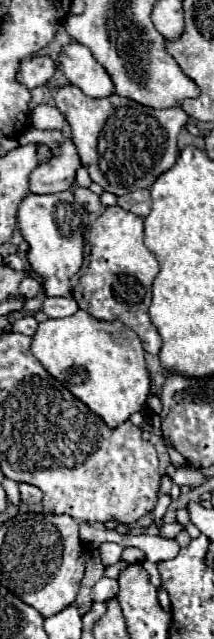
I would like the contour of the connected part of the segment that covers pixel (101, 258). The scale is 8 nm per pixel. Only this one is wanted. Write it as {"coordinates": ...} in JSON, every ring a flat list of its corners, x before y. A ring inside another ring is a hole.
{"coordinates":[[105,207,89,229,91,259,89,267,73,289,73,297,81,309,103,321,121,321,131,327,143,341,143,349,151,355,161,351,161,335,149,319,151,285,159,273,157,257,143,243,143,219,115,207]]}

